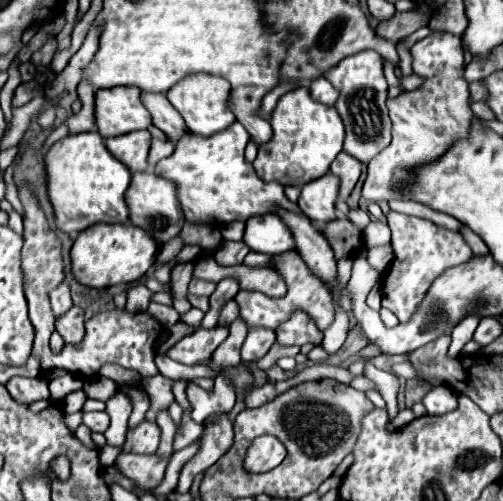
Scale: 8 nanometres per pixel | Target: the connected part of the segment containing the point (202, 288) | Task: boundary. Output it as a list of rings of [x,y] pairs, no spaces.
[[[192,278],[188,284],[188,292],[196,294],[196,296],[210,296],[216,289],[214,282],[204,282],[200,278]]]

